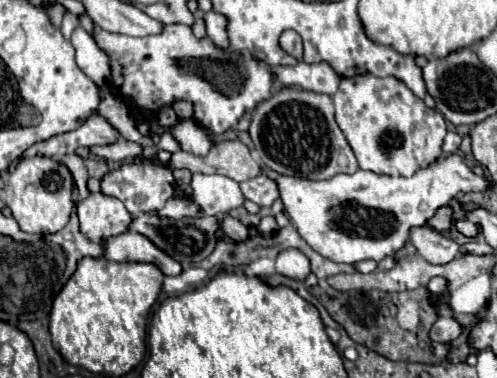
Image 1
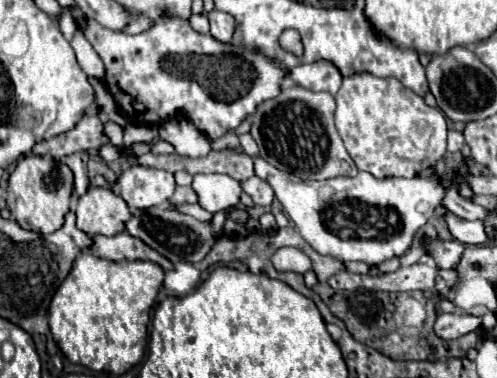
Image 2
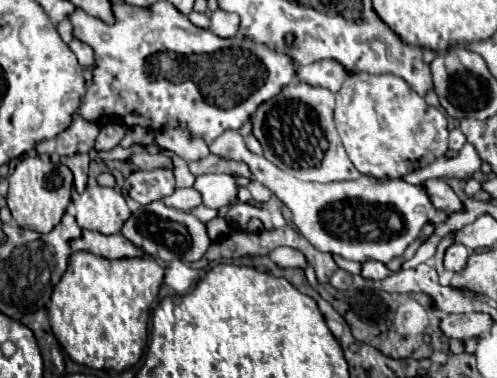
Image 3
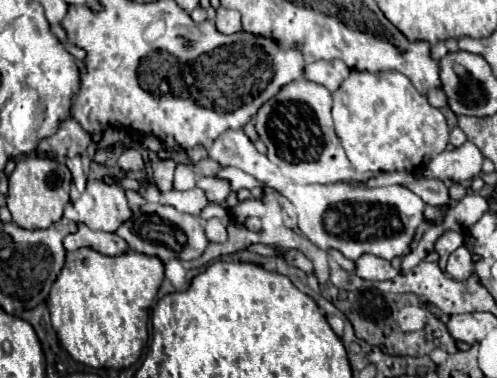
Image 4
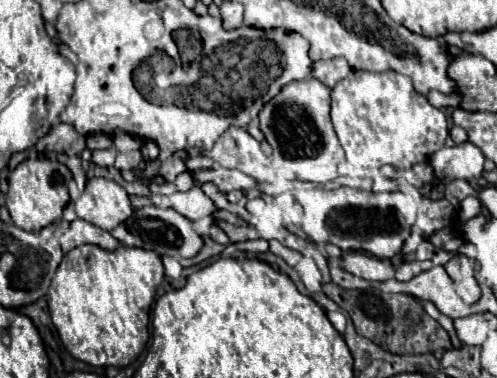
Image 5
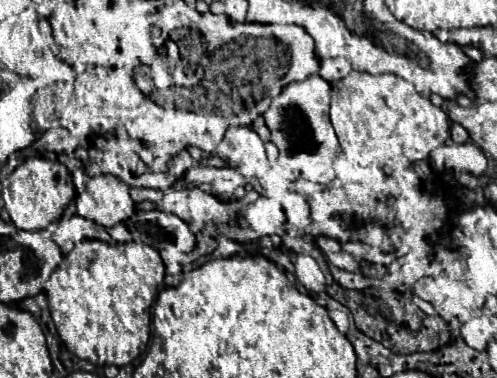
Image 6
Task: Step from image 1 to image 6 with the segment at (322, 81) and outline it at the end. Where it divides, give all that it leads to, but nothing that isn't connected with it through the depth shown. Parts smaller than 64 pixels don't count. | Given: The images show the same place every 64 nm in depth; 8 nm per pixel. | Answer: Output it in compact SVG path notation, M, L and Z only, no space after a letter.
M328 58L328 60L322 60L320 62L320 70L318 70L318 76L326 82L336 82L340 80L342 76L346 76L350 72L350 64L346 58Z

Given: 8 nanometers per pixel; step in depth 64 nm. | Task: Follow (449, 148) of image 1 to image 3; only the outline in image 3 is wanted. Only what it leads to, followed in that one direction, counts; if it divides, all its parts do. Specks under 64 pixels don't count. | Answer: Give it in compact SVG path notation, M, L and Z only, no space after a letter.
M454 128L454 130L450 132L450 140L448 140L450 150L458 152L458 150L464 146L464 142L466 142L466 136L462 134L462 130L460 130L460 128Z

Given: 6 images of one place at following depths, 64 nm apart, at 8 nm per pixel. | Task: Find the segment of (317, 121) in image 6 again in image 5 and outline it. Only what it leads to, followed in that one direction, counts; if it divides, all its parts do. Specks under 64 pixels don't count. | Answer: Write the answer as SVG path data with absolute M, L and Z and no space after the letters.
M308 78L308 80L300 80L300 82L292 82L286 84L278 96L274 96L264 110L260 112L260 130L264 132L268 144L274 148L272 154L272 162L280 168L286 168L288 172L292 172L298 180L308 180L308 182L316 182L316 184L324 184L328 180L334 180L338 176L338 162L344 160L344 150L336 138L334 126L330 122L330 88L326 84L322 84L316 78Z

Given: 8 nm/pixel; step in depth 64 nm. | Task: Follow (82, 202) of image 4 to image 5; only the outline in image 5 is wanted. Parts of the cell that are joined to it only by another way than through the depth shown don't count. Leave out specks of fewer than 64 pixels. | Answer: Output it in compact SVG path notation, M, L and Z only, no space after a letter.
M90 178L86 190L76 200L78 218L102 228L112 230L132 214L128 192L114 180Z

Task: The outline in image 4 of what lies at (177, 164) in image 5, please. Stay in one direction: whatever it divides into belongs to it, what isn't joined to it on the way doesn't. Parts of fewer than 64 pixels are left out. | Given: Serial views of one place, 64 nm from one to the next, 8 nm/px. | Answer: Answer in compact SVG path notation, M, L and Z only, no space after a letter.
M166 158L166 160L160 160L156 166L154 166L154 188L168 188L172 190L172 174L174 174L174 168L176 168L176 162L172 158Z

